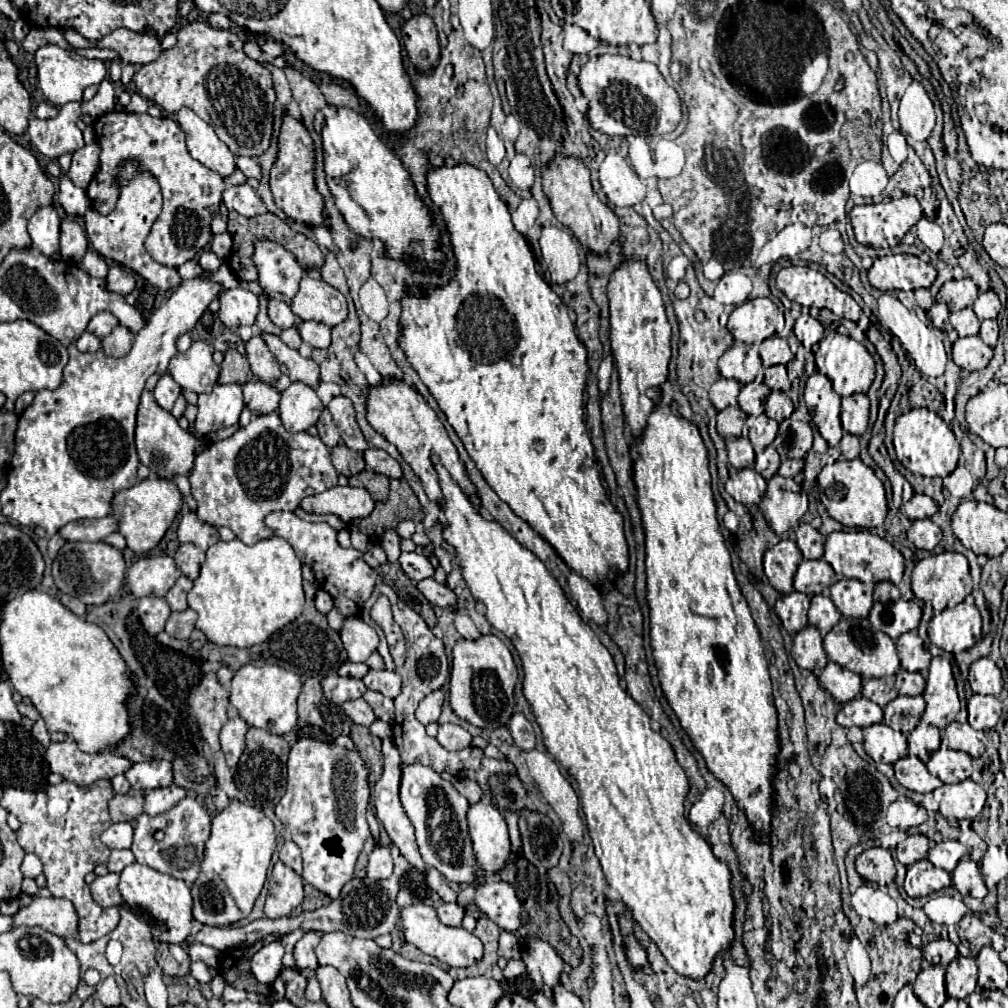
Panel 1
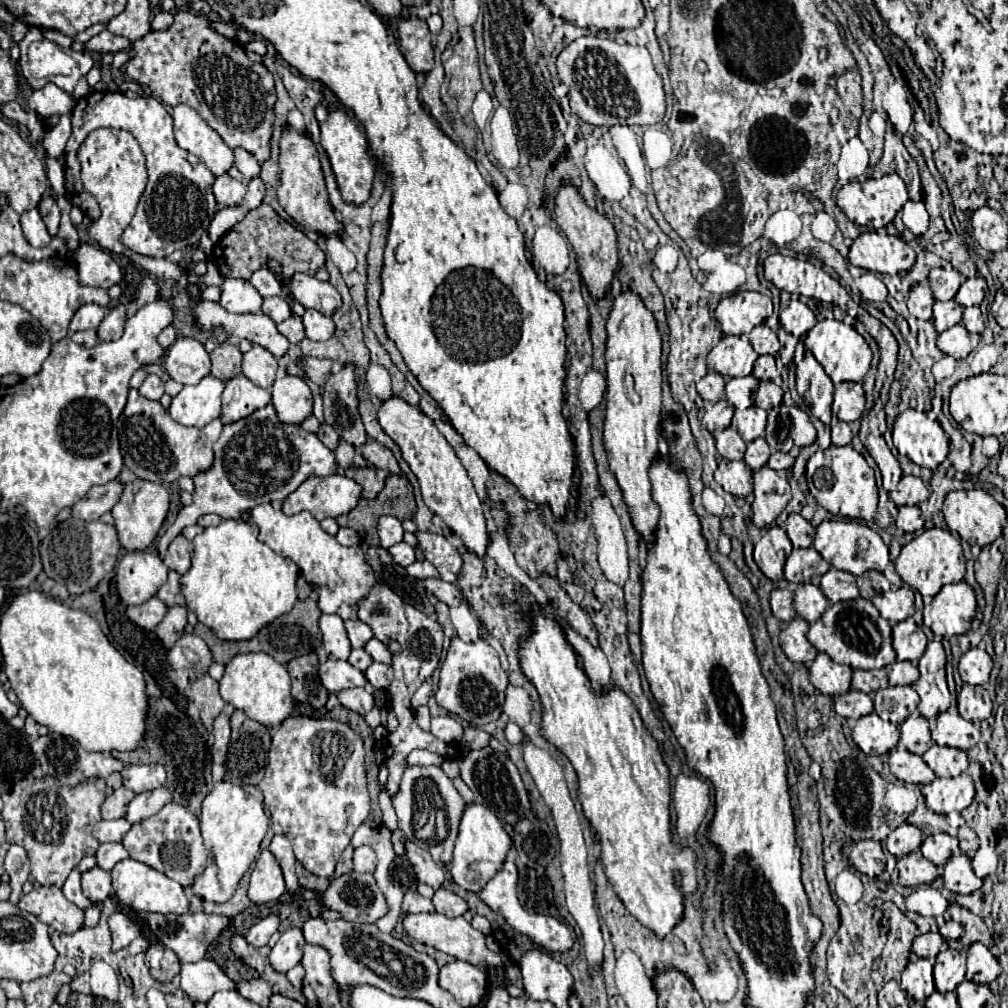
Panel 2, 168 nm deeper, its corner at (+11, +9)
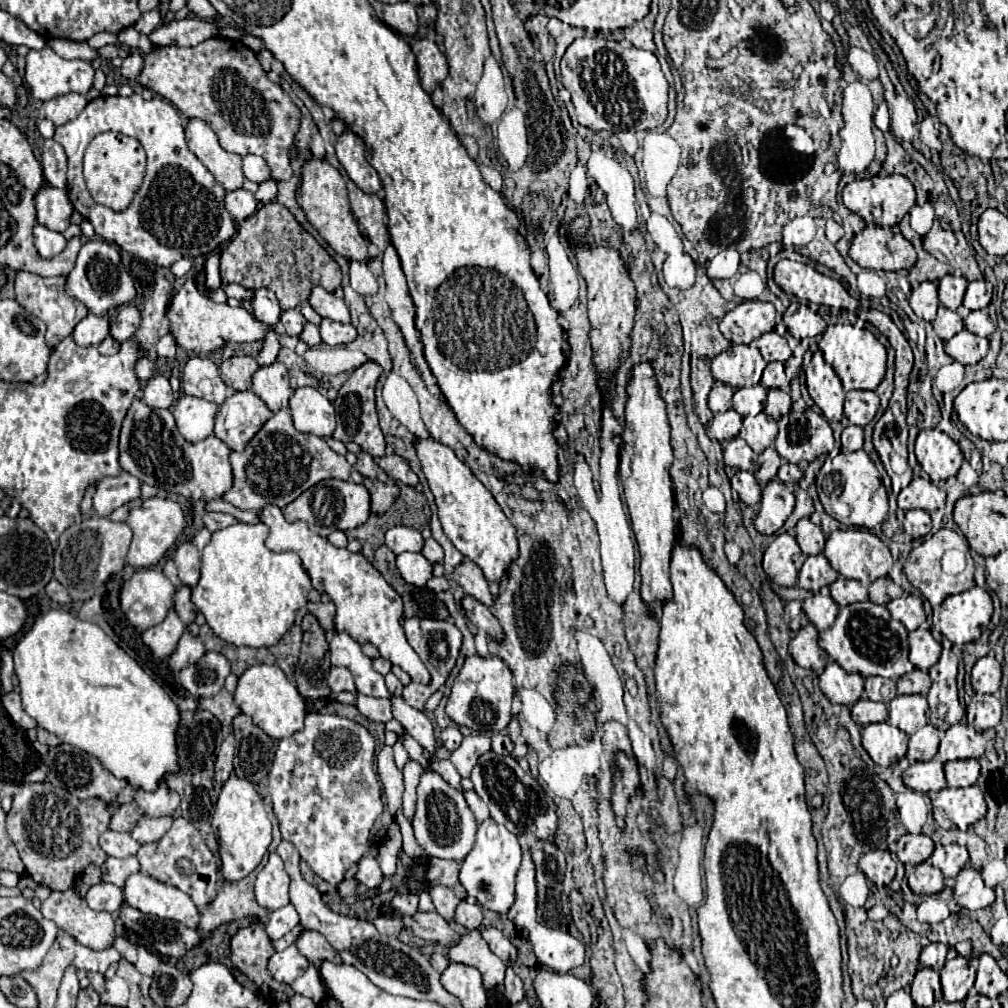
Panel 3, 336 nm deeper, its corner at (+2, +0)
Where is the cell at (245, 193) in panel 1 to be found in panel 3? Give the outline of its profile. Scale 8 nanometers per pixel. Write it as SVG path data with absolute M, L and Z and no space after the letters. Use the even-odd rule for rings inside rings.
M234 190L226 194L226 210L234 216L236 222L244 222L248 216L252 216L258 208L258 202L252 192L248 190Z

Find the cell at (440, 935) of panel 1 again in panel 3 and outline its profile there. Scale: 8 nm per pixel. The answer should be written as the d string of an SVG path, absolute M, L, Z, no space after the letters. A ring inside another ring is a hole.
M472 930L470 934L462 936L462 940L450 948L448 956L450 956L452 962L474 966L482 974L486 990L492 990L492 988L496 988L498 984L504 982L506 966L488 948L488 944L484 942L484 938L480 936L478 930Z

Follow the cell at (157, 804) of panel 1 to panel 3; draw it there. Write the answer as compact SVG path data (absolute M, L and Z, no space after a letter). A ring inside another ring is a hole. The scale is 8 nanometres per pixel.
M142 816L140 822L134 826L132 830L132 838L140 844L152 844L158 842L170 828L172 818L162 818L162 820L154 820L148 816Z

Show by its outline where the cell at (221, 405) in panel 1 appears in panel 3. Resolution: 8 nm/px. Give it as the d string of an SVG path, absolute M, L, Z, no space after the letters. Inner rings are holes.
M180 396L178 404L172 408L178 432L188 442L200 442L214 430L214 416L218 406L194 396Z

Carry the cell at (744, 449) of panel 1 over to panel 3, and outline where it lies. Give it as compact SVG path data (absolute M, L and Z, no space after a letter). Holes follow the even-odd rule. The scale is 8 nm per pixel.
M732 438L724 444L724 464L740 470L754 470L758 454L742 438Z

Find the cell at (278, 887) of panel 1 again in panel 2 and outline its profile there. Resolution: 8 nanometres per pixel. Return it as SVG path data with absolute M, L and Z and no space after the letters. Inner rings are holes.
M269 849L261 851L261 857L255 863L249 883L249 899L257 905L277 901L285 893L285 881L281 867Z

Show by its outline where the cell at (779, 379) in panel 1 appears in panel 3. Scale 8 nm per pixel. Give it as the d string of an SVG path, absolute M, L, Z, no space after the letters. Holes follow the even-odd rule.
M768 364L768 366L764 368L764 374L762 374L760 384L767 389L766 402L768 402L768 390L770 390L770 388L778 388L778 390L782 388L782 392L790 394L790 382L788 382L788 378L786 378L784 364Z

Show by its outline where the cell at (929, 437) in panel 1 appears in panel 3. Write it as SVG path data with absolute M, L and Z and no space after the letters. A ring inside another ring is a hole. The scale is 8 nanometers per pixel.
M922 430L916 438L916 458L934 484L956 476L964 456L960 446L940 430Z

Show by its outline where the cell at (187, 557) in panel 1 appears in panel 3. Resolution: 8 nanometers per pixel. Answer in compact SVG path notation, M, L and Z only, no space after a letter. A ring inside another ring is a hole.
M192 542L180 544L174 554L174 564L182 584L194 588L200 580L200 550Z

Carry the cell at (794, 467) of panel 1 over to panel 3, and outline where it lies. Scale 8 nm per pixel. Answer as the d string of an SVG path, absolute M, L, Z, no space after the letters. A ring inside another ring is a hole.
M782 464L782 468L778 470L778 480L782 480L784 484L796 484L803 477L803 472L794 466L794 464Z

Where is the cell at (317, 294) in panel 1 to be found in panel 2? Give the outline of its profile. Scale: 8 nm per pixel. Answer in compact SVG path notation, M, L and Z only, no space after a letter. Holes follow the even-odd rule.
M295 273L289 287L295 301L299 301L305 309L317 309L323 315L333 315L341 307L339 291L327 281L319 281L305 273Z

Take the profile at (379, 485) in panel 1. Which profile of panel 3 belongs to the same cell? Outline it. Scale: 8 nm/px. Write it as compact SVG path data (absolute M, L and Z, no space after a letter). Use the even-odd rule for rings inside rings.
M366 480L364 484L372 496L372 512L384 514L394 504L394 500L398 496L398 486L396 484L384 484L380 480Z

